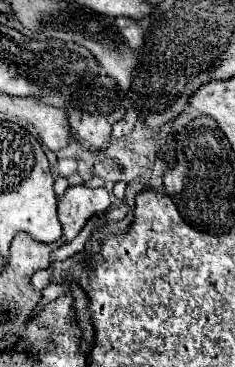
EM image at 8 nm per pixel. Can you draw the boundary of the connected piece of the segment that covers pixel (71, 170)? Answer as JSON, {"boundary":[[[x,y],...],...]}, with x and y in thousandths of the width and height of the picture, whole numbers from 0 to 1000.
{"boundary":[[[268,433],[243,447],[251,477],[289,485],[328,469],[328,439],[319,433]]]}

